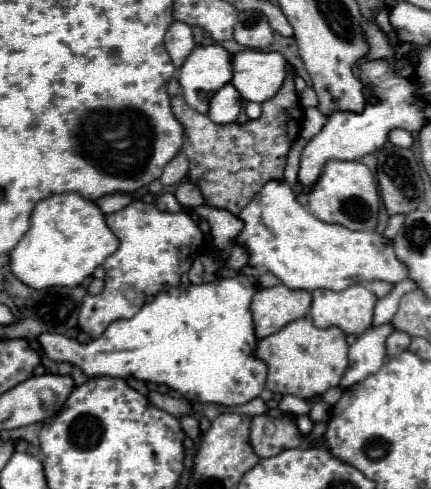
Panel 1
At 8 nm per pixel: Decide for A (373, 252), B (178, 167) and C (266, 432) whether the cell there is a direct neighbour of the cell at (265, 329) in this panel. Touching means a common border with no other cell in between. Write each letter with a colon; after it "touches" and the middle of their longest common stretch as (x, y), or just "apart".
A: touches (295, 288)
B: apart
C: apart

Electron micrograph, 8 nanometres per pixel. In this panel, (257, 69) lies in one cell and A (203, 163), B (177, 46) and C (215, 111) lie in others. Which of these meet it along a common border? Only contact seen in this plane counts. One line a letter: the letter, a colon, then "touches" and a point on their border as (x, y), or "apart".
A: touches (281, 85)
B: apart
C: touches (237, 92)

